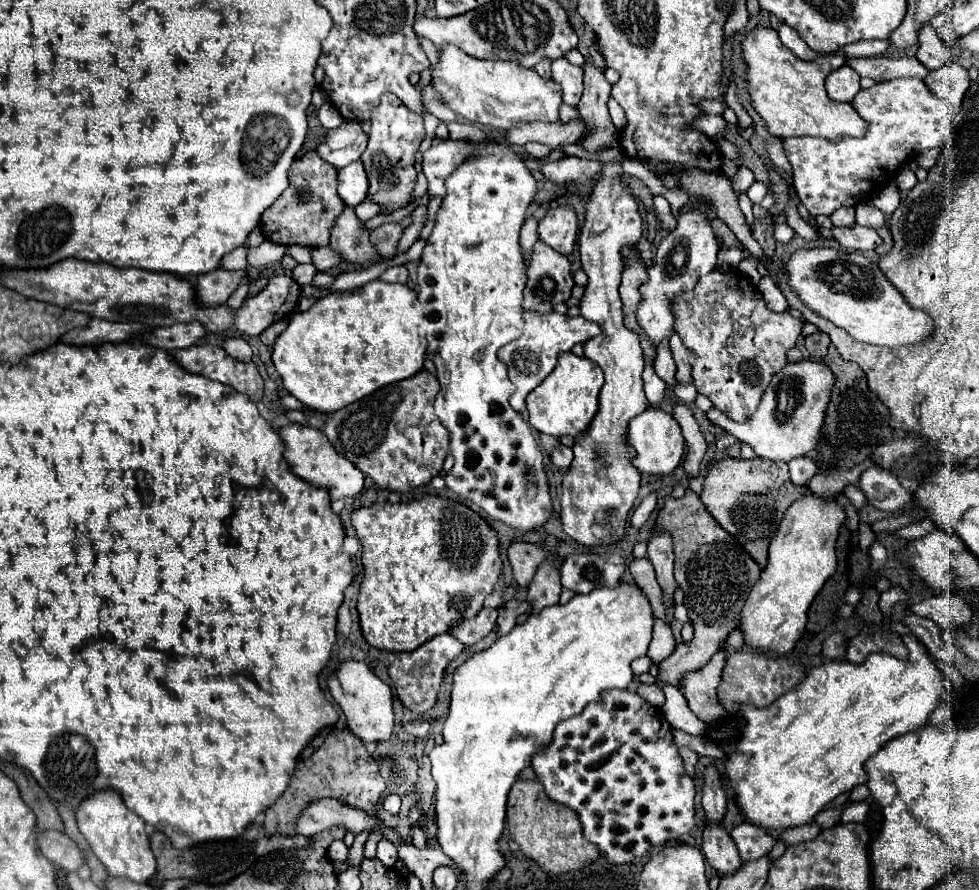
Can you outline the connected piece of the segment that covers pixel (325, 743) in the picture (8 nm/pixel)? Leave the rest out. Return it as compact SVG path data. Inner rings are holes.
M328 726L302 750L290 788L282 794L282 800L278 800L278 804L274 804L274 808L266 812L266 820L262 826L270 836L274 834L294 836L296 820L308 804L328 796L342 800L352 808L370 812L378 806L384 790L386 782L380 776L378 762L366 752L362 740L358 740L348 728L338 730L334 726Z

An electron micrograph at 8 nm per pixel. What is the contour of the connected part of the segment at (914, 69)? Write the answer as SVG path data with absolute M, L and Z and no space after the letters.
M850 58L848 66L852 66L860 76L868 76L876 82L886 82L902 76L914 76L914 78L926 78L928 68L920 64L918 58Z

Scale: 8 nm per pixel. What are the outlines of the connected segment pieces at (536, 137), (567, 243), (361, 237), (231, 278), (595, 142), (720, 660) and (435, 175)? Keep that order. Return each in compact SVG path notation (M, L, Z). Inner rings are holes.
M576 118L568 124L562 124L560 120L558 120L558 124L524 124L522 128L512 128L506 136L506 142L516 144L516 146L524 146L528 142L538 142L538 144L556 148L556 146L576 144L578 136L582 136L580 118Z
M572 206L550 208L538 224L538 236L542 242L562 254L570 254L578 236L578 216Z
M346 206L344 212L336 218L330 230L330 244L334 252L342 256L344 262L368 266L372 262L382 260L374 244L370 242L370 230L356 216L354 208Z
M216 268L214 272L202 274L196 278L196 296L198 302L206 306L218 306L228 300L234 292L234 284L242 284L248 278L248 270L224 270Z
M584 64L584 72L584 94L576 108L586 124L586 132L580 138L578 146L590 154L598 154L618 136L618 128L612 124L606 108L612 86L600 68Z
M718 652L710 658L710 662L702 670L690 672L684 678L682 694L688 700L690 710L704 722L722 722L728 718L728 712L722 706L716 692L722 680L720 676L722 676L724 660L726 660L724 652Z
M442 140L434 144L428 152L424 152L422 160L422 172L428 180L428 194L430 198L434 196L444 196L444 180L454 172L458 164L468 156L468 140Z

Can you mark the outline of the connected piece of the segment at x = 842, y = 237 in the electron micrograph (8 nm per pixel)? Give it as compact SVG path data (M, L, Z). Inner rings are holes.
M858 224L844 226L844 228L832 226L830 232L834 240L848 250L872 250L882 242L882 238L876 234L874 228L864 228Z

